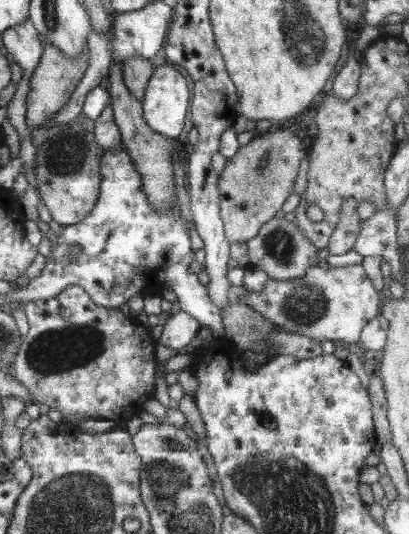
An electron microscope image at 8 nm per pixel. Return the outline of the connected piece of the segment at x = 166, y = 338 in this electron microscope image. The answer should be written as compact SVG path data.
M180 311L180 313L170 316L164 325L159 343L164 347L178 351L178 354L180 354L180 351L182 352L182 349L186 349L196 337L200 327L194 316Z

